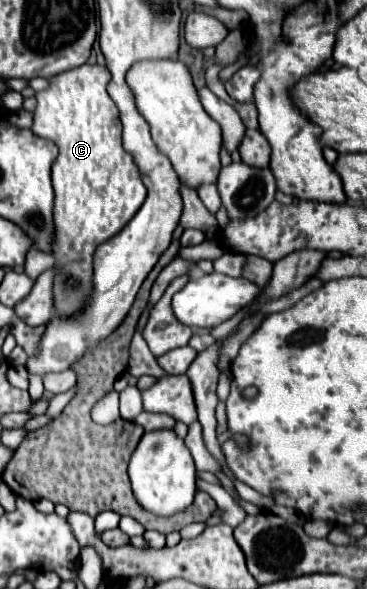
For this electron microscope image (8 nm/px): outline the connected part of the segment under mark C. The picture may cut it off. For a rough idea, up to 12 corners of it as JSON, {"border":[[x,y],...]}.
{"border":[[105,66],[37,92],[51,169],[53,308],[93,292],[93,254],[147,190]]}

